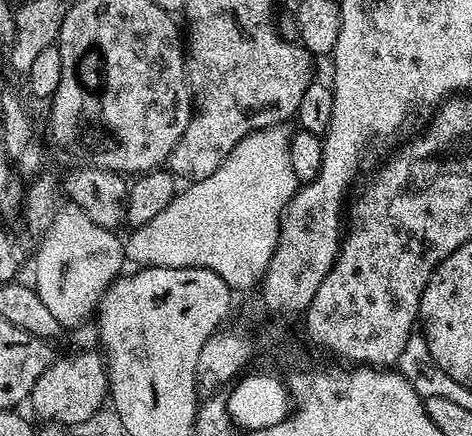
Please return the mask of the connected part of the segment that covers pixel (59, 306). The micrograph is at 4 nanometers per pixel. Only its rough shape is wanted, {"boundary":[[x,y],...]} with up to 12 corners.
{"boundary":[[61,207],[34,289],[64,330],[93,319],[124,240]]}

